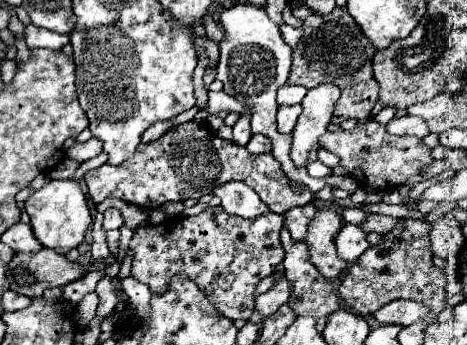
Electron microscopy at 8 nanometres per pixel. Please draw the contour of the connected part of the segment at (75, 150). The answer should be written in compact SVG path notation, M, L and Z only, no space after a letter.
M90 138L86 142L76 142L72 148L66 150L66 158L76 160L76 162L86 162L102 152L102 142L98 138Z

